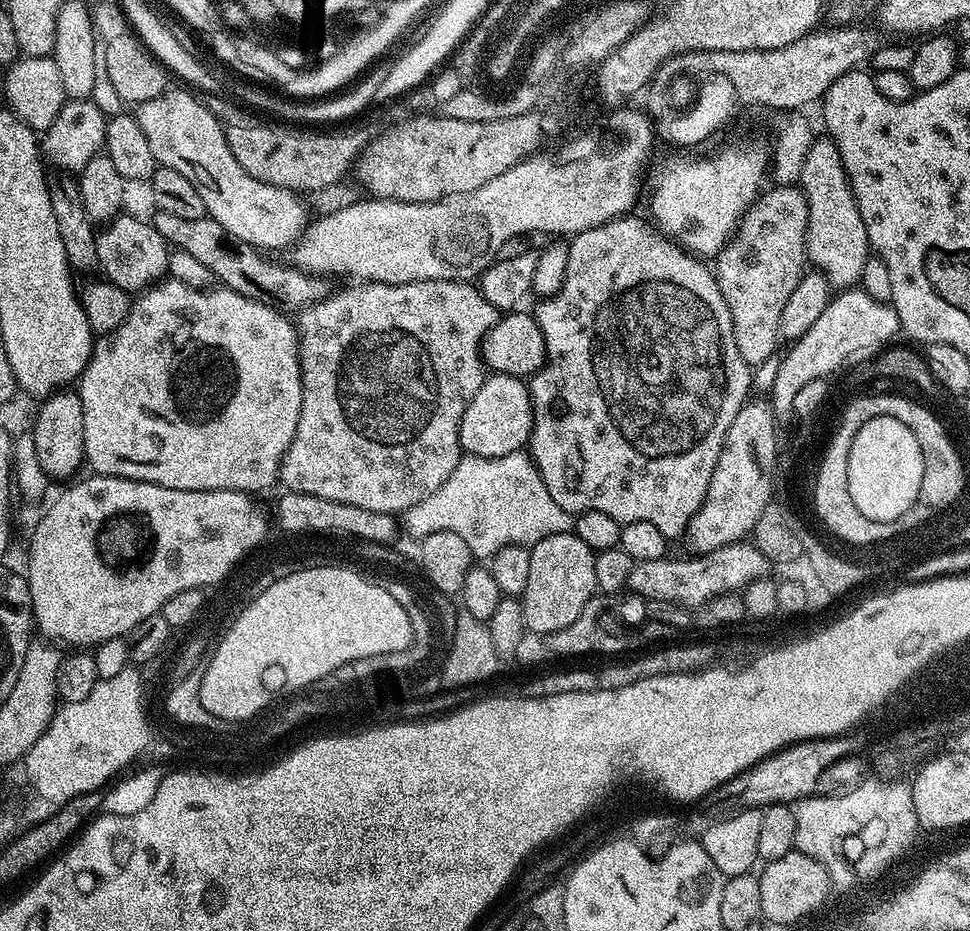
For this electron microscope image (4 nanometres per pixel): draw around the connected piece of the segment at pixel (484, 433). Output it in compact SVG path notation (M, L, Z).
M493 373L485 377L478 392L467 404L459 424L461 449L471 456L505 457L521 451L532 430L532 400L527 383L519 376Z

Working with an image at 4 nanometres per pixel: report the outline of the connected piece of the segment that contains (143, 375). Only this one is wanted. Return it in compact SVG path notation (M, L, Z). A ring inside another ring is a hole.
M164 278L145 288L133 299L130 314L118 330L103 333L92 345L92 357L84 367L78 381L82 402L82 430L84 431L84 458L97 476L121 476L131 480L150 482L174 490L187 492L213 492L234 490L260 494L263 488L277 483L280 463L294 438L298 418L302 410L302 378L300 377L300 338L298 328L278 308L238 294L223 286L191 288L184 282Z

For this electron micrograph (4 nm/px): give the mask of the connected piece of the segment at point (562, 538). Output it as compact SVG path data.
M575 531L566 534L550 534L550 538L542 538L538 543L531 545L530 548L530 574L527 575L527 583L522 595L524 607L524 627L529 633L537 632L541 638L547 638L553 632L566 630L570 622L582 614L582 606L590 602L592 596L597 595L596 579L594 578L594 558L596 553L582 538L576 536Z

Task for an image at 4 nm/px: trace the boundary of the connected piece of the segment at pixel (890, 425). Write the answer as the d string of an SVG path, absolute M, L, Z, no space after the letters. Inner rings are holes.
M872 416L854 434L854 442L848 451L846 478L850 482L850 498L866 517L878 522L890 522L910 510L919 501L922 486L924 459L920 440L914 438L914 430L898 418Z

